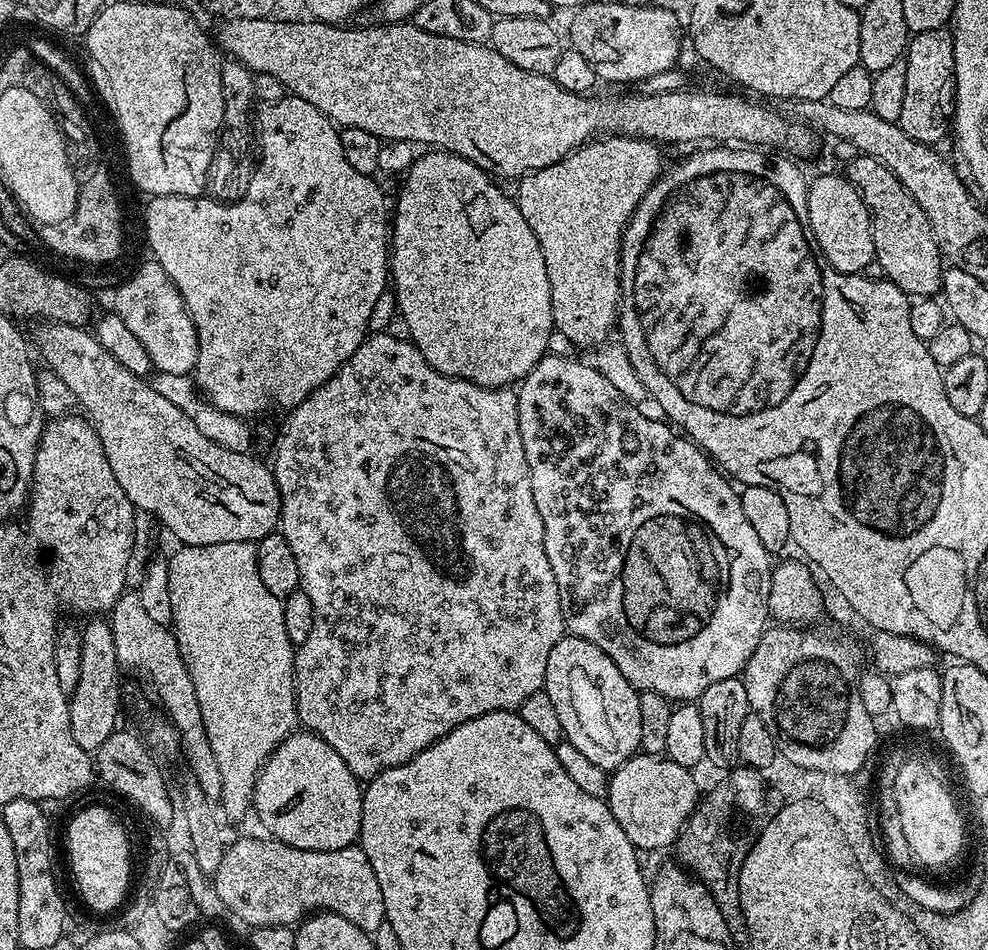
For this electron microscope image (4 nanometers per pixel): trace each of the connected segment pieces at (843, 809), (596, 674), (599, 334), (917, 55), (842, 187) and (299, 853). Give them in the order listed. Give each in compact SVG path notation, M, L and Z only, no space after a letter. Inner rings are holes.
M792 762L788 764L773 763L770 775L772 775L771 789L774 792L776 790L783 803L793 804L798 798L810 798L810 796L822 798L826 802L824 806L830 816L838 818L838 822L842 822L839 829L842 830L843 837L850 840L850 844L854 844L854 850L858 854L857 859L862 864L862 872L867 881L888 901L896 896L897 875L879 850L873 831L871 834L868 830L867 823L871 823L872 816L869 808L870 794L864 790L864 784L858 780L855 784L850 784L850 780L844 780L844 778L822 776L822 774L816 774L816 772L804 772L804 770L796 768Z
M565 635L564 639L558 642L558 646L550 650L550 662L546 662L546 678L542 691L550 694L550 703L562 721L564 740L578 746L578 750L582 750L582 754L586 754L586 758L590 758L594 766L615 770L637 755L641 729L640 693L633 684L626 682L626 678L622 678L622 670L618 670L618 666L614 666L614 662L610 662L610 658L602 650L598 650L598 646L577 636Z
M605 135L603 138L589 140L587 144L581 148L571 152L565 160L554 162L554 166L546 166L537 172L529 172L527 176L519 181L520 196L515 197L516 205L522 210L522 218L526 218L526 223L530 226L530 230L534 230L534 234L538 238L538 246L542 246L542 258L546 262L546 278L550 278L550 294L552 295L552 323L555 331L566 334L566 338L570 338L570 342L577 349L592 348L603 345L608 335L613 335L614 329L618 324L618 305L620 302L620 243L624 241L624 230L628 227L635 214L637 206L642 202L644 196L652 188L652 183L662 171L662 163L660 164L659 143L650 140L641 140L638 136L614 136Z
M947 27L938 30L922 30L915 33L908 41L908 51L902 59L906 62L906 95L902 101L902 114L898 121L900 129L910 138L929 146L939 145L939 140L947 132L950 132L950 125L954 120L956 111L956 66L958 63L958 44L948 33Z
M820 176L809 183L808 217L825 261L837 272L860 274L876 254L872 219L859 190L853 186L851 180L840 176Z
M236 840L225 847L222 862L214 877L216 896L240 920L252 924L253 929L275 928L277 926L296 926L317 910L327 910L354 922L358 930L369 934L386 923L382 886L378 886L378 874L359 846L330 850L329 852L311 852L301 848L289 848L281 840Z

